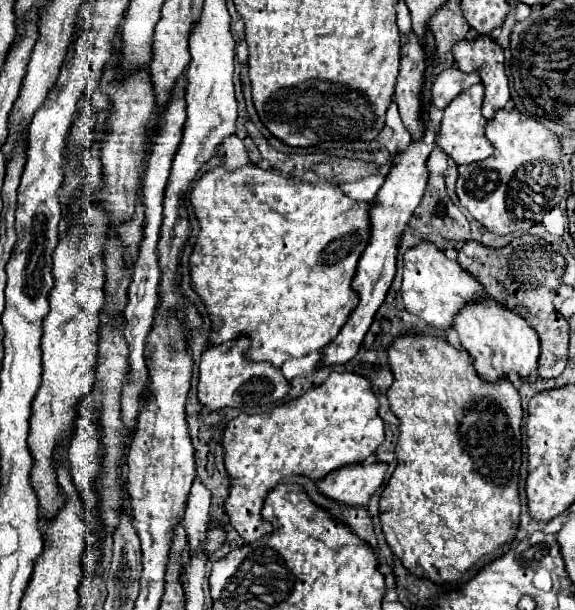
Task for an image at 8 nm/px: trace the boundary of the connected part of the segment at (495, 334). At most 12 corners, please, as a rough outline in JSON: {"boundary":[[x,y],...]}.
{"boundary":[[486,296],[454,322],[486,382],[536,378],[540,338]]}

